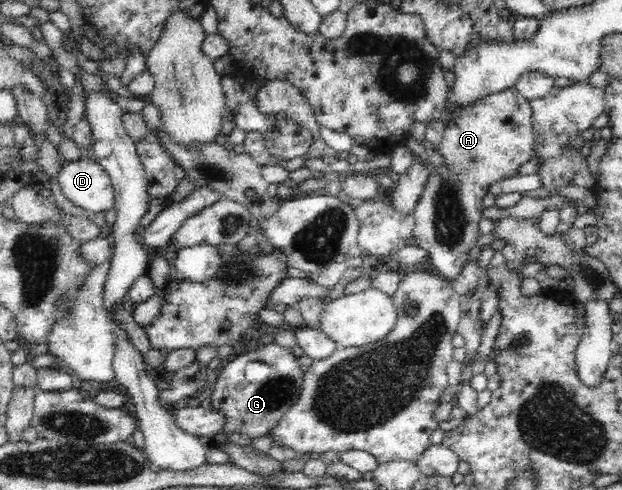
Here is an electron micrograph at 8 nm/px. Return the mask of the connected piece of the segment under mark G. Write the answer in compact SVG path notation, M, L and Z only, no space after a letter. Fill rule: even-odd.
M274 342L259 346L256 350L243 352L220 372L213 387L211 397L213 407L227 420L220 437L230 434L247 434L251 439L268 435L283 419L283 414L297 403L303 387L305 371L301 369L299 358L291 348L281 347ZM249 363L261 363L269 367L269 375L263 381L249 381L245 369Z

